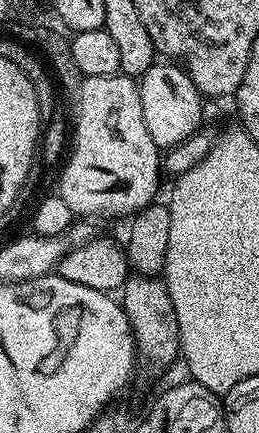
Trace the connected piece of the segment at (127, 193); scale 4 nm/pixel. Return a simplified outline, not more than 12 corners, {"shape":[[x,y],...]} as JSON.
{"shape":[[87,77],[57,196],[137,215],[164,161],[138,81]]}

